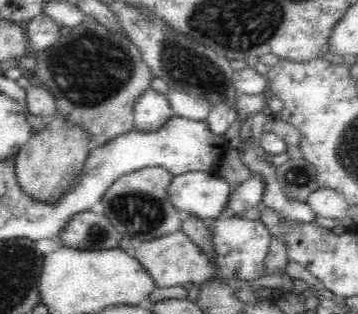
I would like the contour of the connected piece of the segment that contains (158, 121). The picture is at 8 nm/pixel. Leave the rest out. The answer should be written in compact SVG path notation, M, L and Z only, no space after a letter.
M151 88L137 98L133 114L134 128L137 131L151 132L161 128L174 112L167 96Z

